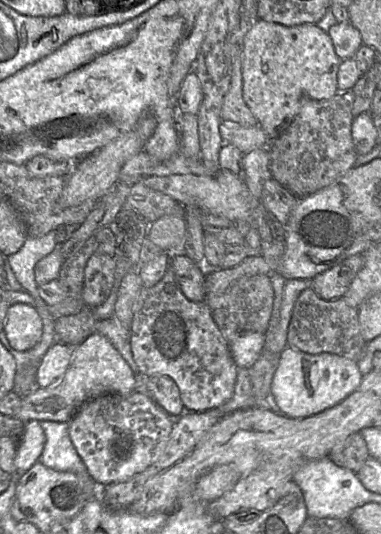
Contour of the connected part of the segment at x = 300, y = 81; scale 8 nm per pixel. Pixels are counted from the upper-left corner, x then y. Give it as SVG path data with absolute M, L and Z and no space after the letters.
M262 19L255 20L242 33L241 60L243 98L269 140L276 138L292 123L299 112L302 96L326 100L338 93L337 74L342 60L336 54L328 32L316 24L285 26Z

